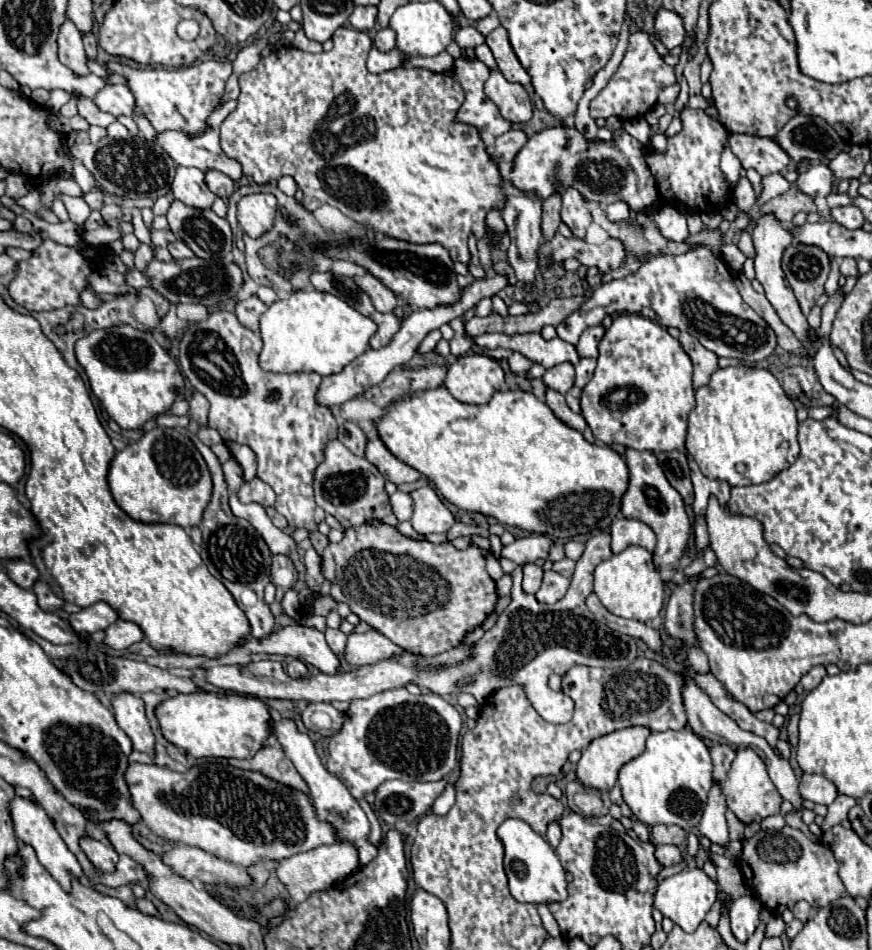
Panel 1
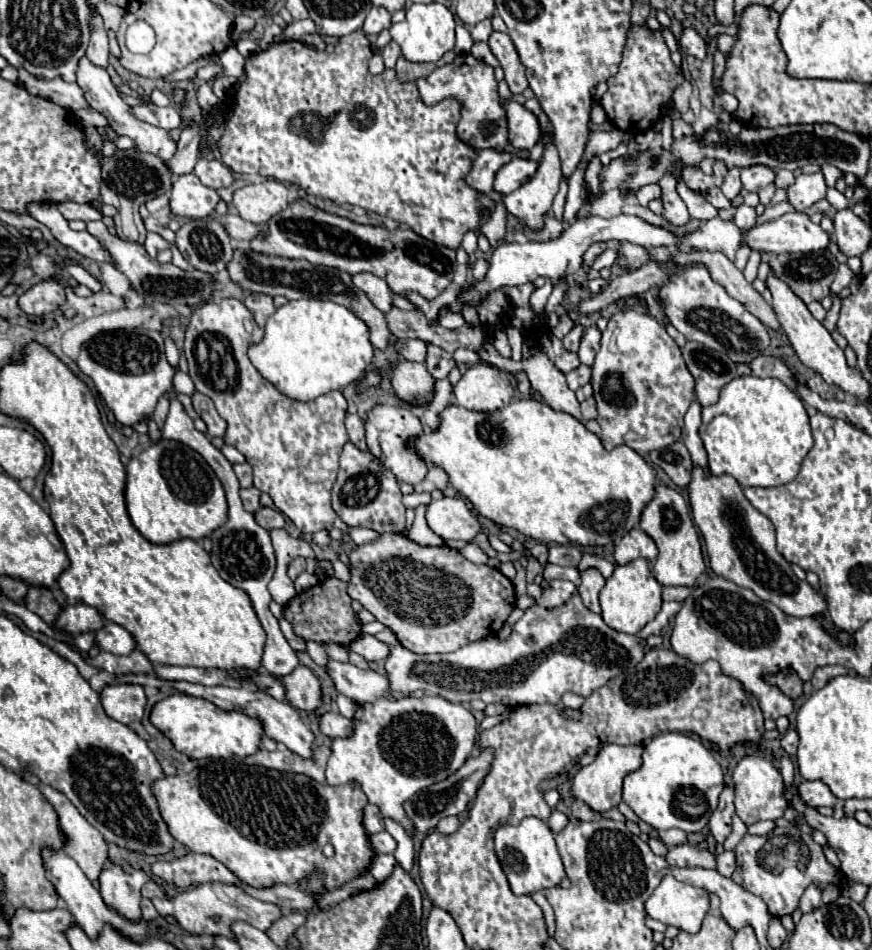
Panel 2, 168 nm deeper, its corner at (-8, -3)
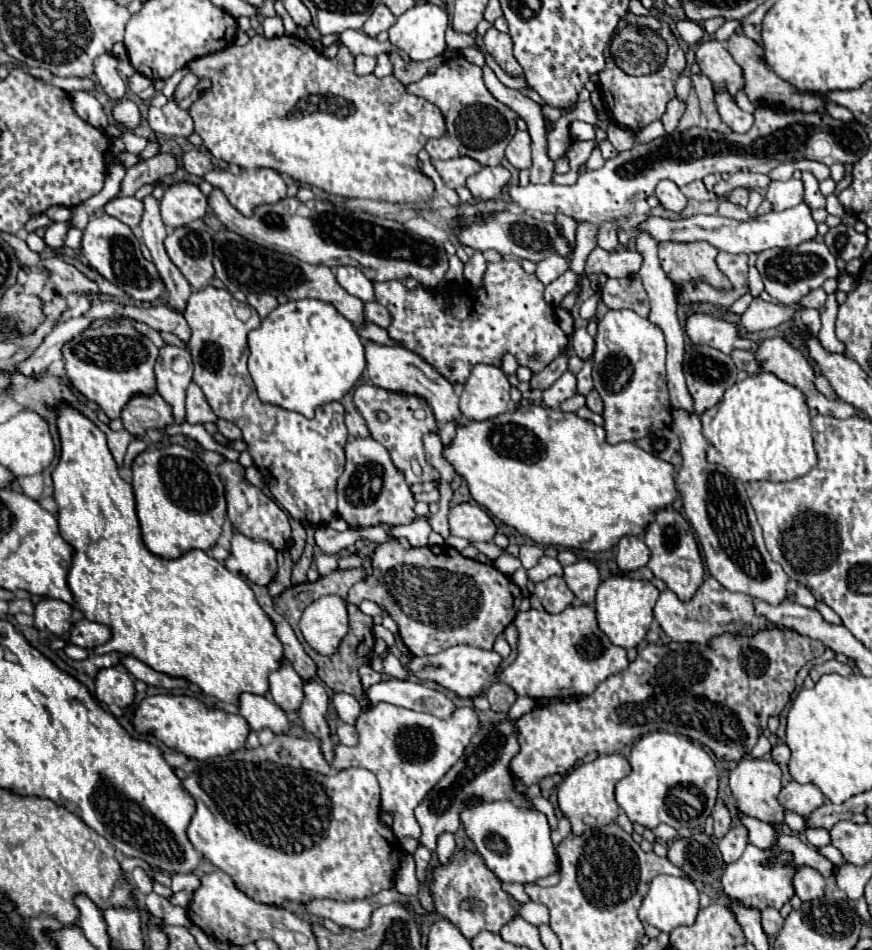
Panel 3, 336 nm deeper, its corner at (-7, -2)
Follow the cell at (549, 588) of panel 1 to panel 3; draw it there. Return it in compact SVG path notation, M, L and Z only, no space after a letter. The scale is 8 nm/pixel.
M552 576L544 582L538 582L534 596L542 602L544 610L550 614L558 614L574 602L572 590L566 586L566 580L560 576Z

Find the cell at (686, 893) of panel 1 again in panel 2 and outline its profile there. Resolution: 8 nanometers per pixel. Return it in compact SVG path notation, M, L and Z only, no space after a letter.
M665 875L653 895L645 901L645 911L651 919L695 933L709 911L709 893L699 891L699 887L689 883L681 883L673 875Z

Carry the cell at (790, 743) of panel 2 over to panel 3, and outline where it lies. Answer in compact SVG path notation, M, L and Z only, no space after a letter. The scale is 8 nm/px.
M776 744L772 748L772 760L776 764L788 764L788 760L790 760L790 748L786 744Z

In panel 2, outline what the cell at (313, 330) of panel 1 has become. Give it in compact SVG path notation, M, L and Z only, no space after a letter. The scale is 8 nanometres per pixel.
M299 299L285 303L269 317L263 339L249 347L249 359L283 395L295 401L311 401L357 381L373 359L373 347L367 325L343 305Z

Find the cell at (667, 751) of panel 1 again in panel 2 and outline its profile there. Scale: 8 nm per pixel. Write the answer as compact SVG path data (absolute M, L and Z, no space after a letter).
M659 733L649 745L645 743L643 765L625 777L623 801L657 831L677 827L685 833L701 833L717 807L723 787L721 765L701 741L685 733Z

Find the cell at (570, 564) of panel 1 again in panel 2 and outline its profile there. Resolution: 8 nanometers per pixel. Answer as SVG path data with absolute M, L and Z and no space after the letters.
M547 563L543 567L543 579L545 581L553 581L553 579L569 579L573 583L579 581L579 569L575 567L559 567L553 563Z

